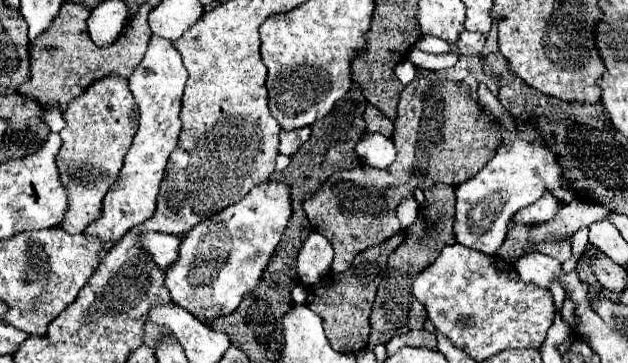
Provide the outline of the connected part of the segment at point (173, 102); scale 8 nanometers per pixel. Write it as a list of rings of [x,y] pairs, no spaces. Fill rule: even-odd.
[[[153,35],[147,47],[147,53],[143,61],[137,65],[133,75],[129,77],[129,89],[139,105],[139,131],[133,139],[133,147],[129,149],[123,169],[113,183],[113,187],[107,191],[103,199],[103,213],[101,219],[89,229],[85,229],[85,235],[95,235],[103,241],[119,241],[131,227],[143,223],[155,213],[157,205],[157,193],[159,183],[165,173],[165,165],[169,159],[169,153],[177,147],[177,137],[181,129],[181,95],[187,81],[187,69],[181,63],[181,55],[175,51],[173,43]]]

